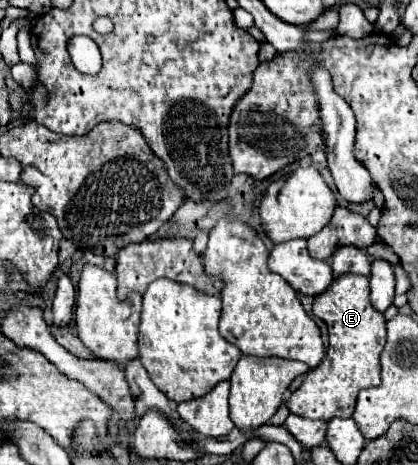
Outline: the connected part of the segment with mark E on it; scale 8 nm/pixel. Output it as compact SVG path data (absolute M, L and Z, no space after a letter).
M353 273L333 279L331 287L315 297L313 313L329 327L329 349L317 369L305 373L301 387L287 399L287 407L291 413L309 419L329 421L333 417L351 417L357 393L381 381L379 353L387 341L387 319L369 303L369 277Z

